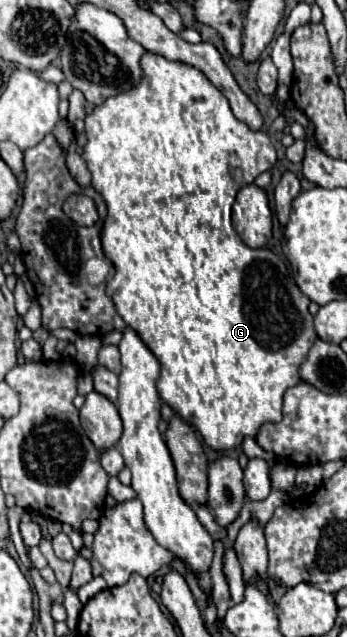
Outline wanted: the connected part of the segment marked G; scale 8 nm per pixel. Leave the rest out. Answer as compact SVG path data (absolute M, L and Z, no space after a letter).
M146 52L140 58L142 66L142 78L140 84L128 92L116 94L106 98L100 106L94 106L90 114L84 118L84 132L86 132L86 144L84 144L84 162L92 174L92 186L98 194L102 194L108 216L102 226L102 252L106 258L114 264L114 278L108 282L106 293L116 306L116 312L122 316L122 320L128 324L128 328L136 330L136 334L142 338L142 342L150 348L150 352L160 362L160 378L158 378L158 392L162 400L172 406L174 412L178 412L184 420L194 424L208 446L214 450L230 450L242 444L244 436L256 436L256 430L264 422L280 422L282 418L282 396L288 388L296 386L300 382L300 364L306 360L308 350L312 348L316 340L312 314L308 312L310 300L302 294L302 290L296 286L294 278L288 274L288 268L280 256L276 256L268 248L248 248L236 230L232 228L230 212L232 204L236 200L236 194L242 186L252 184L254 178L266 170L270 170L276 162L276 150L270 142L270 136L262 130L254 132L248 128L248 124L240 122L226 100L226 96L194 66L166 60L160 54Z

